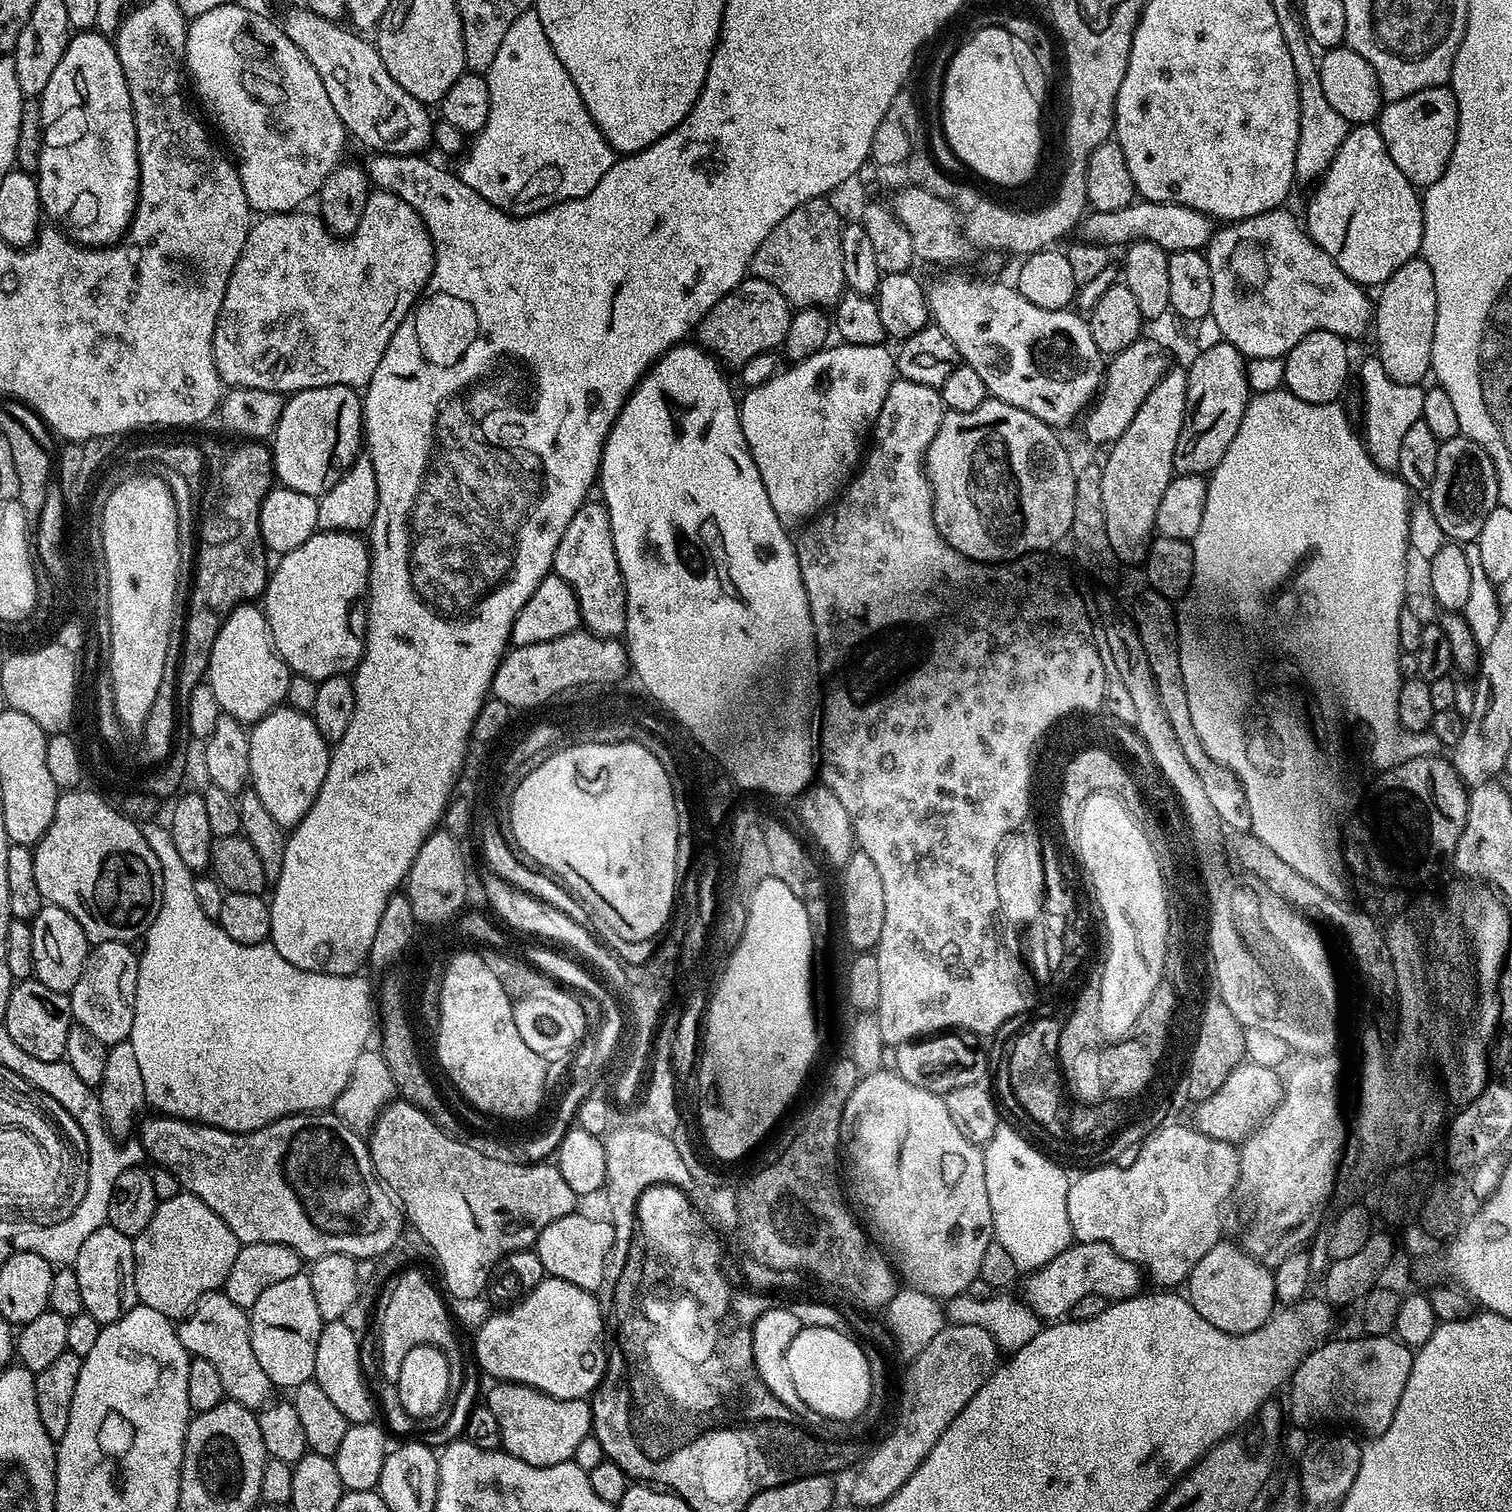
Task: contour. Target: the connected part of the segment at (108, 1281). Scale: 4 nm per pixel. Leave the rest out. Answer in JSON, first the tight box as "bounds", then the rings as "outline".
{"bounds":[74,1224,136,1326],"outline":[[[103,1224],[78,1250],[74,1265],[78,1274],[78,1287],[82,1290],[84,1311],[89,1312],[102,1326],[121,1320],[130,1309],[136,1307],[136,1267],[134,1266],[133,1237]]]}

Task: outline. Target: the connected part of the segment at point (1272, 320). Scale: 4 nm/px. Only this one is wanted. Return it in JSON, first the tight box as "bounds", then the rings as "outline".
{"bounds":[1206,206,1374,359],"outline":[[[1281,206],[1251,216],[1245,220],[1225,223],[1213,231],[1208,241],[1206,255],[1210,266],[1210,278],[1214,282],[1214,298],[1211,315],[1218,322],[1223,339],[1240,351],[1246,358],[1281,359],[1287,356],[1306,334],[1321,328],[1343,336],[1349,342],[1360,340],[1369,335],[1374,324],[1374,300],[1368,297],[1361,285],[1340,269],[1312,241],[1307,227],[1302,226]]]}

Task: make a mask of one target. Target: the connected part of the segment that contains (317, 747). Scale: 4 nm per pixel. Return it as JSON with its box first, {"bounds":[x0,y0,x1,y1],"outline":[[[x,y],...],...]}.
{"bounds":[248,706,330,830],"outline":[[[287,706],[275,708],[266,714],[256,724],[251,725],[248,733],[250,742],[250,788],[262,798],[266,811],[274,817],[274,822],[285,830],[291,830],[306,818],[310,806],[314,806],[314,798],[318,798],[318,790],[326,778],[330,745],[322,738],[318,726],[313,722],[311,715],[299,712]]]}

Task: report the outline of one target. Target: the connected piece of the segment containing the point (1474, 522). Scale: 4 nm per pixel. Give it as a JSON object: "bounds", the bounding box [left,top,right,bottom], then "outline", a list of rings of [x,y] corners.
{"bounds":[1430,434,1500,542],"outline":[[[1462,434],[1443,441],[1438,450],[1438,470],[1434,470],[1434,482],[1430,489],[1430,503],[1438,526],[1452,542],[1472,542],[1479,537],[1490,510],[1498,506],[1500,479],[1494,462],[1478,442]]]}

